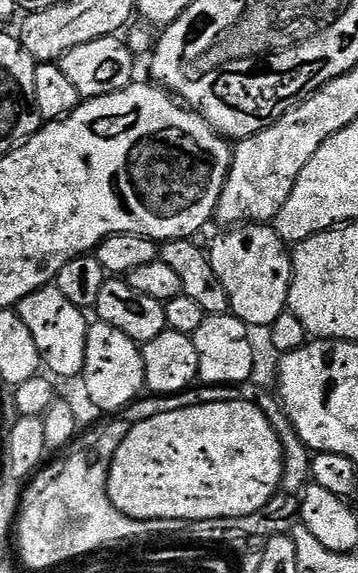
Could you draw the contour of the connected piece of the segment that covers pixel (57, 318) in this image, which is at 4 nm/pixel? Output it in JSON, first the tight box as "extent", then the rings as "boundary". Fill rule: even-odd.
{"extent":[18,284,90,378],"boundary":[[[51,284],[26,295],[26,299],[19,303],[18,312],[22,323],[26,323],[30,336],[34,338],[43,368],[49,369],[47,372],[53,378],[79,378],[86,363],[86,335],[90,324],[89,318],[84,318],[87,317],[85,310],[74,307],[74,303],[70,303],[70,299],[66,299],[66,295],[62,295],[55,284]]]}

